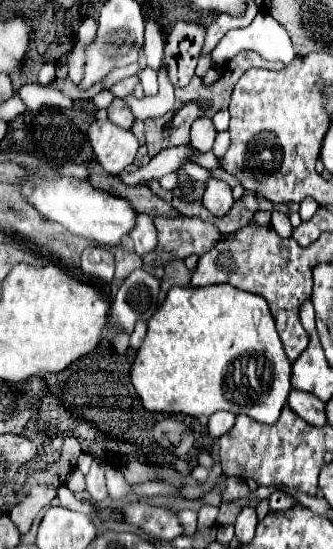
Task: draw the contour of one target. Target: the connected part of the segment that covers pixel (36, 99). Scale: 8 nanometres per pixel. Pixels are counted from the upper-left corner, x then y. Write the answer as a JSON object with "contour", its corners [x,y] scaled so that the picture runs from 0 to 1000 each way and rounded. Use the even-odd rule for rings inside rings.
{"contour":[[[72,155],[54,173],[72,184],[72,191],[96,202],[120,199],[126,191],[156,191],[156,195],[210,195],[216,191],[216,180],[192,177],[180,166],[150,162],[150,158],[120,158],[120,155]]]}

